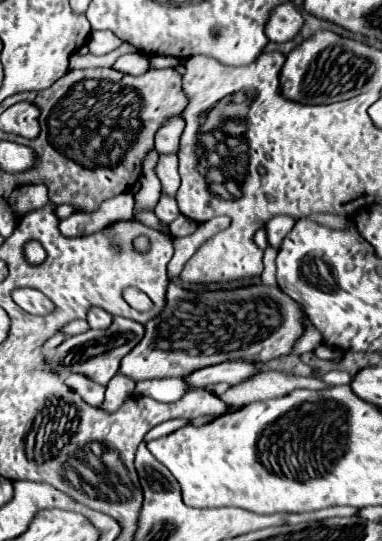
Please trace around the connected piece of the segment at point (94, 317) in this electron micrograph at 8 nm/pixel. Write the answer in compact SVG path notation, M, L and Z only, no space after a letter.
M98 307L91 308L87 314L87 321L92 329L107 330L112 320L113 316L109 312Z

